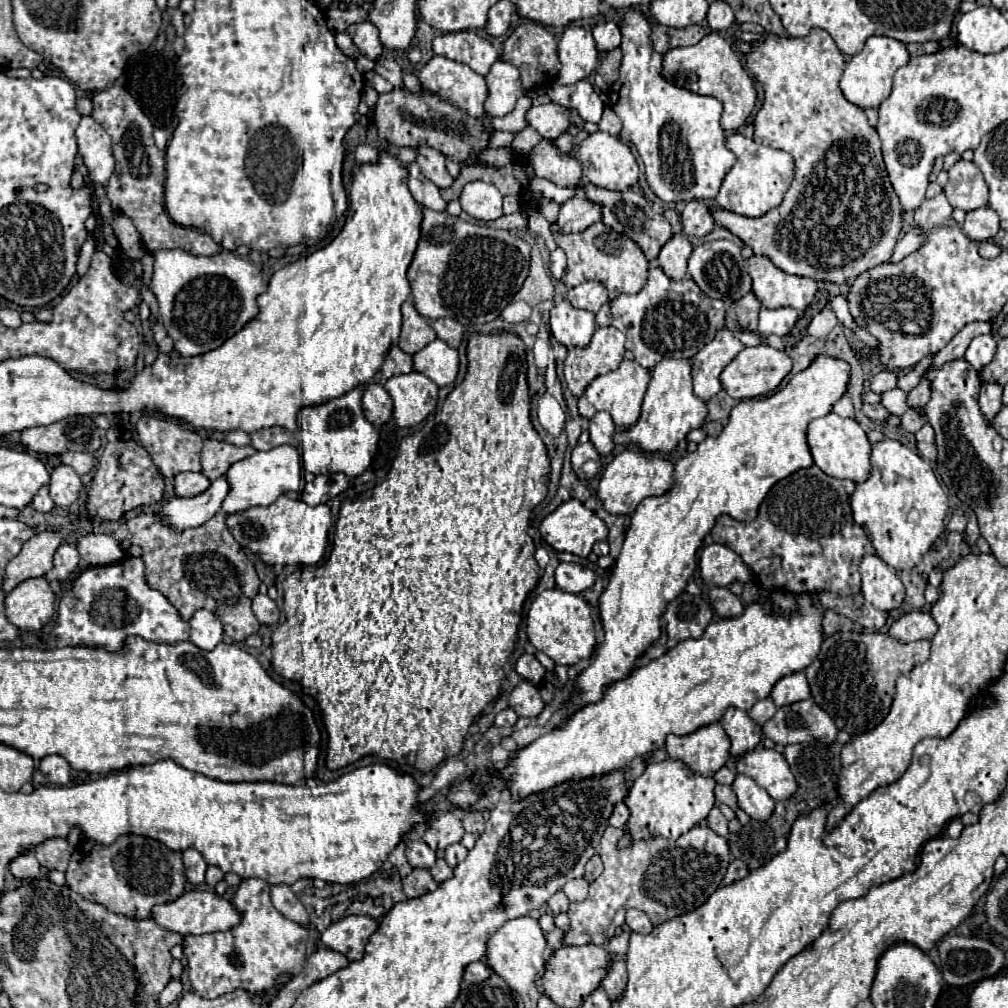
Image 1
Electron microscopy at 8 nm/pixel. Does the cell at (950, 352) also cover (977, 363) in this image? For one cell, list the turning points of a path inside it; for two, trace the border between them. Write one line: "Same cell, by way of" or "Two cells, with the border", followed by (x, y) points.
Two cells, with the border (964, 358), (974, 337), (990, 333)

